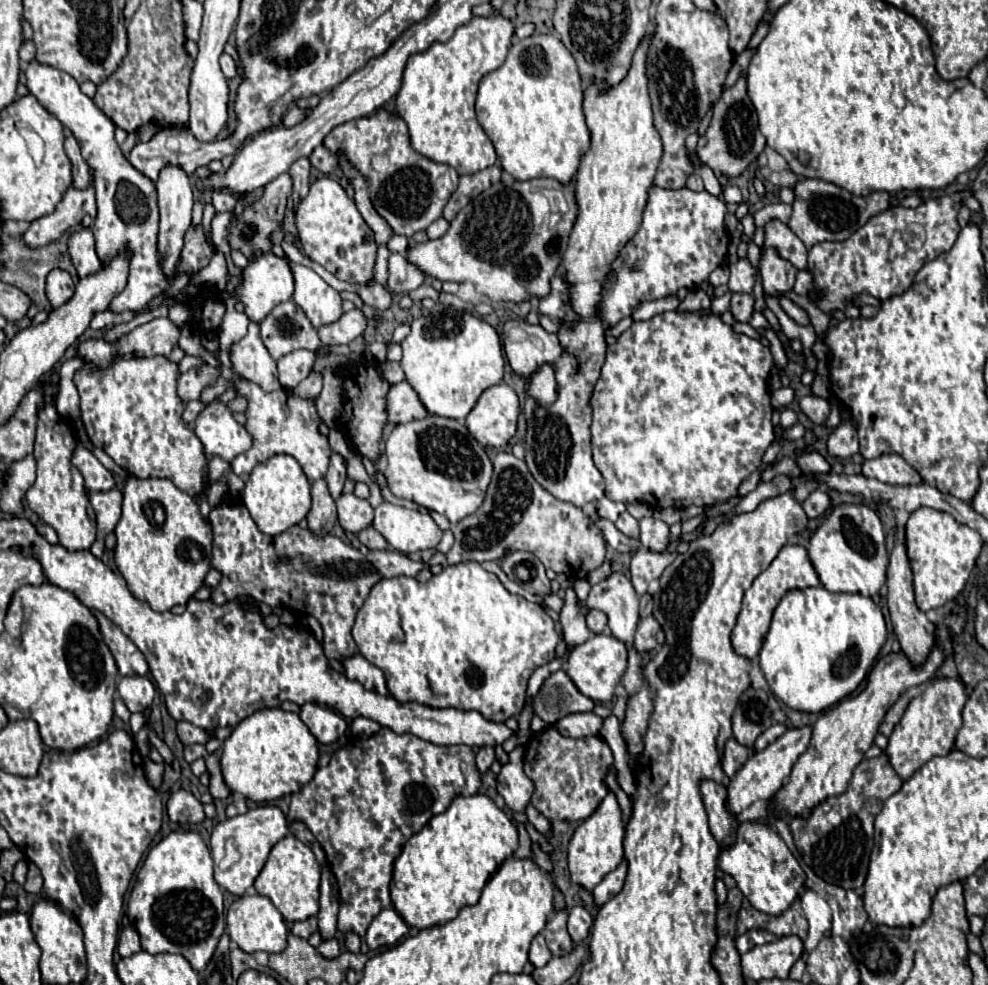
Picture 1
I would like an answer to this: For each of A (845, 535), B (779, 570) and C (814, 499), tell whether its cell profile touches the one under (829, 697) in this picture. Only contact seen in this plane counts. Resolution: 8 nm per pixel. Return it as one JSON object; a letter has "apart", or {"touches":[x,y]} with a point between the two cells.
{"A":{"touches":[846,592]},"B":{"touches":[774,610]},"C":"apart"}

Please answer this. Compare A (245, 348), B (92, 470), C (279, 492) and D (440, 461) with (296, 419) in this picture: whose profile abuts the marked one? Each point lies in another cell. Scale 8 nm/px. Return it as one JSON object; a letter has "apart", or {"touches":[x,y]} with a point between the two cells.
{"A":{"touches":[259,385]},"B":"apart","C":{"touches":[288,455]},"D":"apart"}

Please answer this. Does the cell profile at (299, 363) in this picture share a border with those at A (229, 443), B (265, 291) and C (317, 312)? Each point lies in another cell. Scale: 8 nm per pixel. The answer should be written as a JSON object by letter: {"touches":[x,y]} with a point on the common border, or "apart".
{"A":"apart","B":"apart","C":"apart"}

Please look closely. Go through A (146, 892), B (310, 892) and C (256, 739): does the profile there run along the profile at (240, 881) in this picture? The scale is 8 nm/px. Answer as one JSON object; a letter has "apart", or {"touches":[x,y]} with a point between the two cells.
{"A":{"touches":[213,869]},"B":{"touches":[268,856]},"C":{"touches":[261,803]}}

